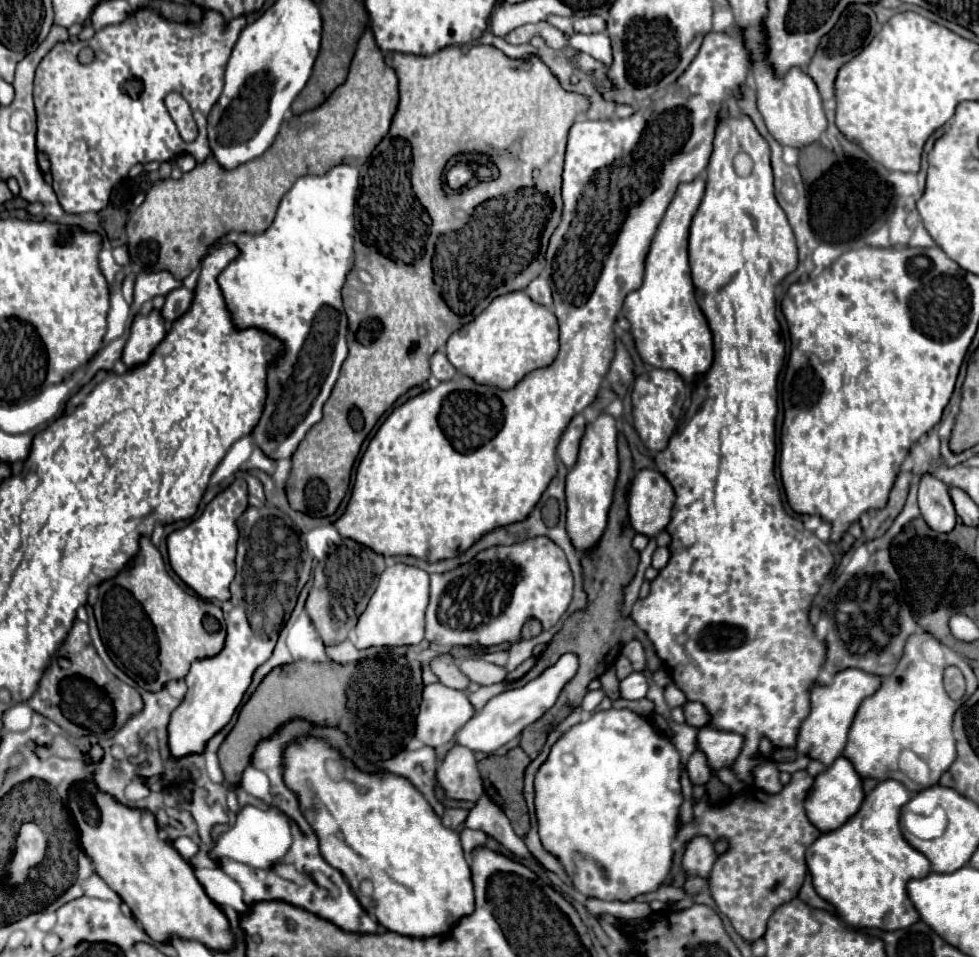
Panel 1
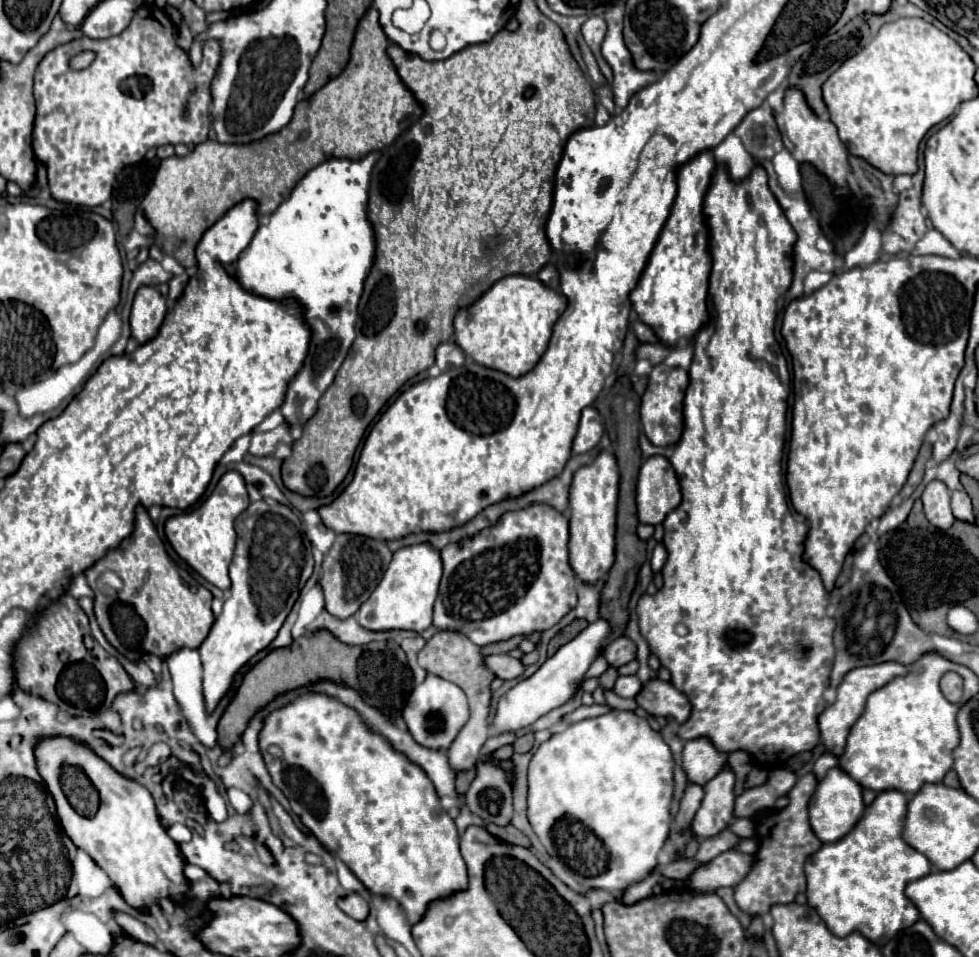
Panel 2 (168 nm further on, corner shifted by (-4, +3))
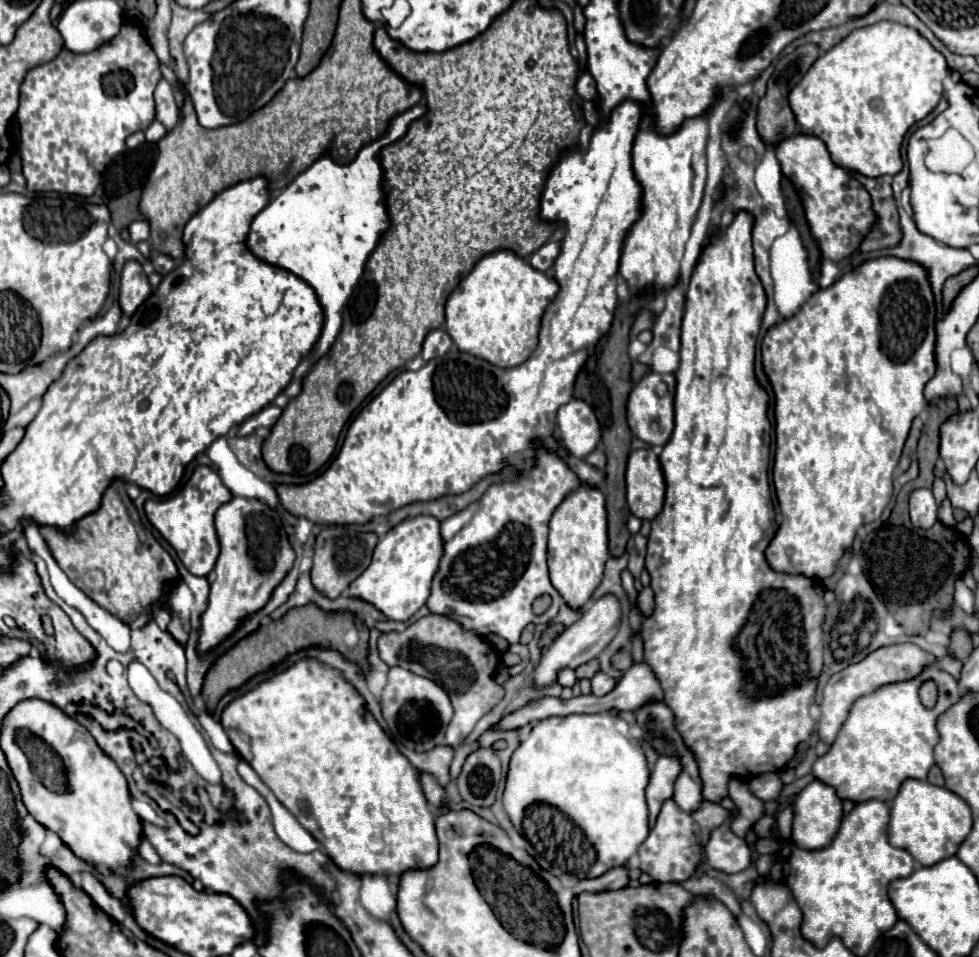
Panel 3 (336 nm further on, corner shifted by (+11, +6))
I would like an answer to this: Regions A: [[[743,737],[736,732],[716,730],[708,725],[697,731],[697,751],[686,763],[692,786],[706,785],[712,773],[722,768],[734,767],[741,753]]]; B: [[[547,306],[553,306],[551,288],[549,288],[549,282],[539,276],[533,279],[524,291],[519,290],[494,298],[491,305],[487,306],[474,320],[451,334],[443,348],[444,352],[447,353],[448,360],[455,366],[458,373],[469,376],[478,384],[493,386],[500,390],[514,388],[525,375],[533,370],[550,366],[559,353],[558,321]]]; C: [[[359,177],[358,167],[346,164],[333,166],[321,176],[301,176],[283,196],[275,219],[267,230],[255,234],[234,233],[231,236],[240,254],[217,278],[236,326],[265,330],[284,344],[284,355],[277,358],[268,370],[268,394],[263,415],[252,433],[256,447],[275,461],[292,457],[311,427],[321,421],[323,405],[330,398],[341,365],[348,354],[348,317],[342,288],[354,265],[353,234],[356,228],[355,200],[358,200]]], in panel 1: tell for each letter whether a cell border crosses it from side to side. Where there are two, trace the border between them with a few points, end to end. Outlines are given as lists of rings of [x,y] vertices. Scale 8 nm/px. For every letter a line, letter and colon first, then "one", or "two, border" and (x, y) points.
A: two, border (697, 749), (705, 755), (706, 763), (713, 771)
B: two, border (523, 291), (539, 304), (546, 306)
C: one

